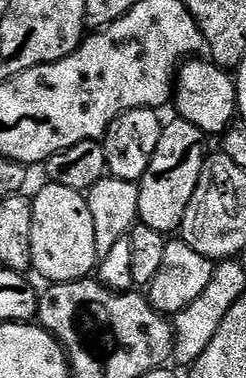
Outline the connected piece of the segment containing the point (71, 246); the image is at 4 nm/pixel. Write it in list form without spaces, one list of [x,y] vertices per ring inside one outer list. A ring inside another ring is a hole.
[[[47,182],[32,199],[32,267],[51,284],[71,283],[85,279],[99,266],[100,257],[96,253],[96,225],[92,225],[92,209],[88,209],[85,194],[64,185]]]

